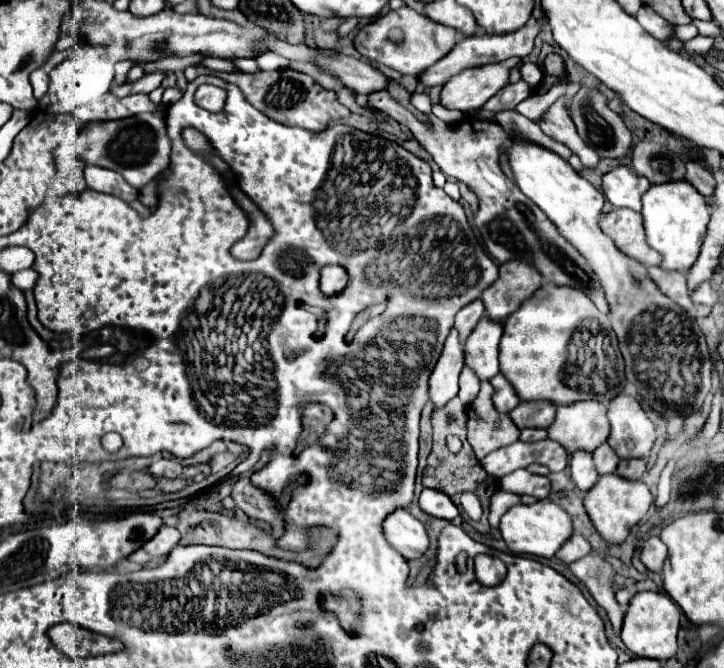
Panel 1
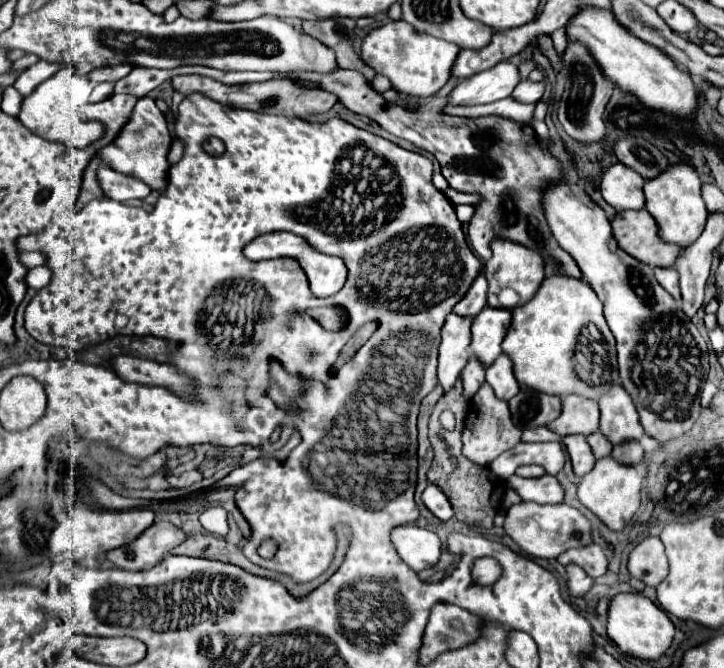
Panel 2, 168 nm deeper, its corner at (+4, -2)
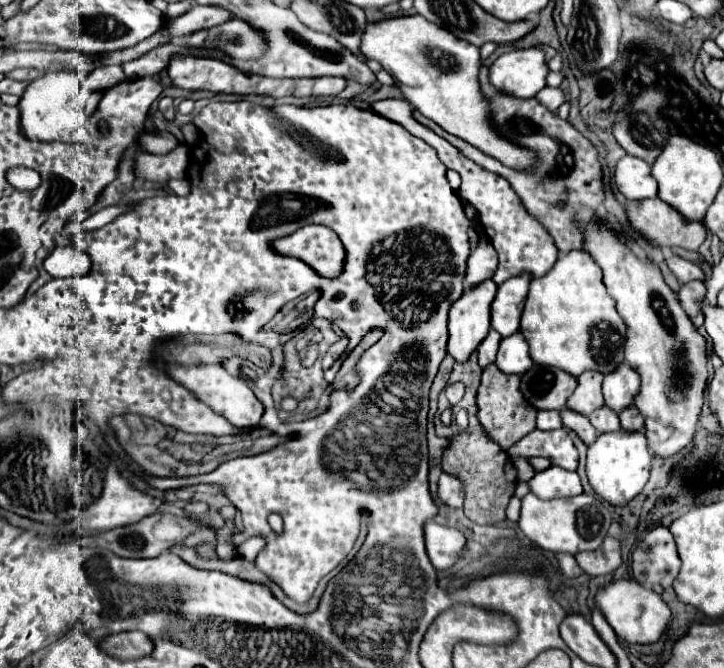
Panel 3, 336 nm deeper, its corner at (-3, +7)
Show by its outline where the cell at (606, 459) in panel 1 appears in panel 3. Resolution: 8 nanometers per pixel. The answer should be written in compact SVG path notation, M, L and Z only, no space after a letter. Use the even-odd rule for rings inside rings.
M607 406L591 412L591 414L589 414L589 420L591 420L591 424L595 426L595 430L597 430L599 434L603 434L603 432L615 432L615 430L621 428L617 412L609 410Z

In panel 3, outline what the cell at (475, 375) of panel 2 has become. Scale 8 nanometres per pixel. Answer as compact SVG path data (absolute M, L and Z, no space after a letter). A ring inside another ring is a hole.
M491 328L491 330L489 330L489 334L487 334L487 338L485 338L485 340L479 344L479 348L477 348L481 368L485 368L487 364L495 362L495 354L497 354L499 342L501 342L501 334L499 334L499 332L495 332L495 330Z

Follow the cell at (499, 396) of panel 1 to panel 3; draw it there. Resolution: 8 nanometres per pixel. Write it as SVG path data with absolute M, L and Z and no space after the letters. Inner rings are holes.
M515 332L513 336L501 340L497 352L497 366L505 374L525 374L533 366L533 360L529 356L529 344L521 332Z

